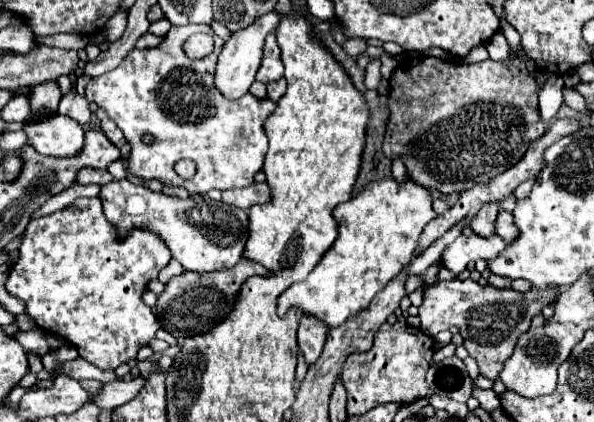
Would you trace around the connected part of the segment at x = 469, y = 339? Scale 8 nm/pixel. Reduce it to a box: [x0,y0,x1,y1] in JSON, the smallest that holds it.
[419,279,559,381]

